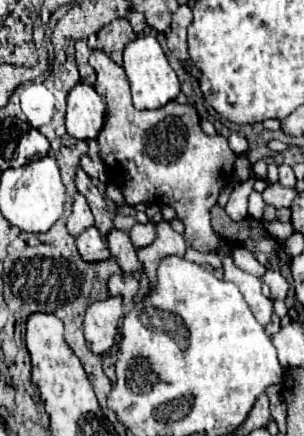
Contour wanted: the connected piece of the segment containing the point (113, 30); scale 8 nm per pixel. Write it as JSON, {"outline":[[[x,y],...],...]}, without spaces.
{"outline":[[[118,18],[118,20],[112,20],[108,26],[104,26],[98,32],[96,50],[108,54],[116,64],[122,64],[122,50],[134,38],[136,38],[136,34],[132,32],[128,20]]]}

